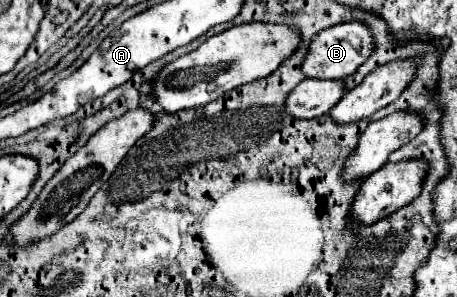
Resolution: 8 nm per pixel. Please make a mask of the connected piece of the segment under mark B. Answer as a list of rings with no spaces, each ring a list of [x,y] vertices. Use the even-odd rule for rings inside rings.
[[[360,21],[340,23],[336,27],[320,31],[312,39],[302,71],[306,77],[314,77],[314,79],[346,79],[374,53],[374,49],[376,45],[372,39],[372,31],[366,23],[360,23]]]

